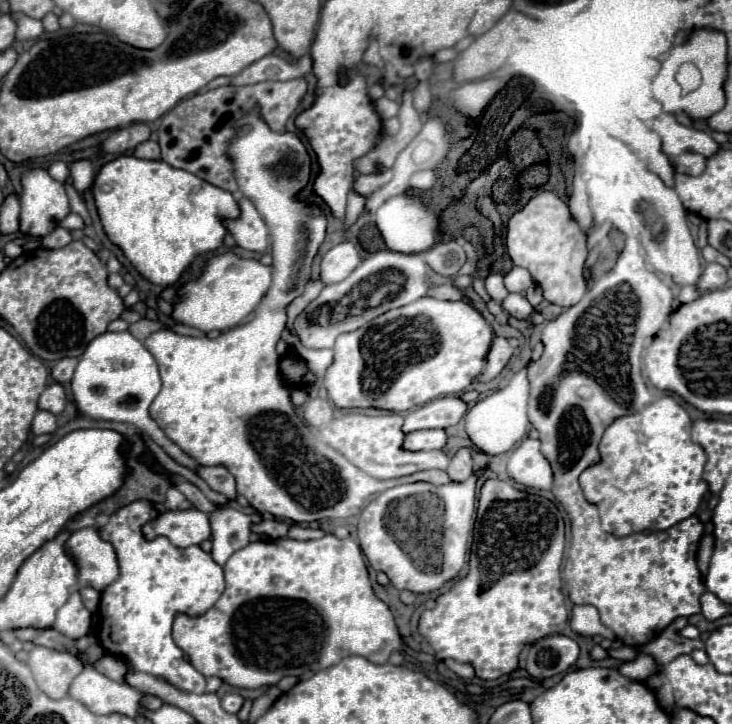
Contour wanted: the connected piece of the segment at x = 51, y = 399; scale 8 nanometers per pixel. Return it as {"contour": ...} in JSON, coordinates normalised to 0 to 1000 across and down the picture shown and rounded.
{"contour":[[[70,530],[59,539],[56,550],[53,550],[53,564],[64,566],[70,572],[81,572],[89,564],[89,552],[86,552],[86,536],[83,530]]]}

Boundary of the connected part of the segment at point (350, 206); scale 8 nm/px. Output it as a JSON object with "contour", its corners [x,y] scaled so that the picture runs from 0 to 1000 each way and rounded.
{"contour":[[[480,265],[480,268],[477,268],[477,279],[474,279],[471,315],[477,315],[477,312],[490,301],[490,296],[496,296],[496,290],[499,290],[499,273],[490,271],[490,268],[485,268],[485,265]]]}

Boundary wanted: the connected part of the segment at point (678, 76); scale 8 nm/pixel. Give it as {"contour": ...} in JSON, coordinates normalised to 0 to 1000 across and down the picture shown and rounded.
{"contour":[[[933,86],[928,91],[928,97],[922,99],[922,113],[928,116],[928,122],[934,126],[936,130],[958,122],[960,116],[960,102],[958,97],[947,88],[947,86]]]}

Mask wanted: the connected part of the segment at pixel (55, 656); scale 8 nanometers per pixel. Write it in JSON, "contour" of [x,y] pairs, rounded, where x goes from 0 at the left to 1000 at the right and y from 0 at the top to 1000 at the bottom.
{"contour":[[[48,892],[40,901],[37,920],[42,923],[51,948],[72,967],[94,961],[94,948],[100,936],[113,925],[113,917],[105,906],[59,892]]]}

